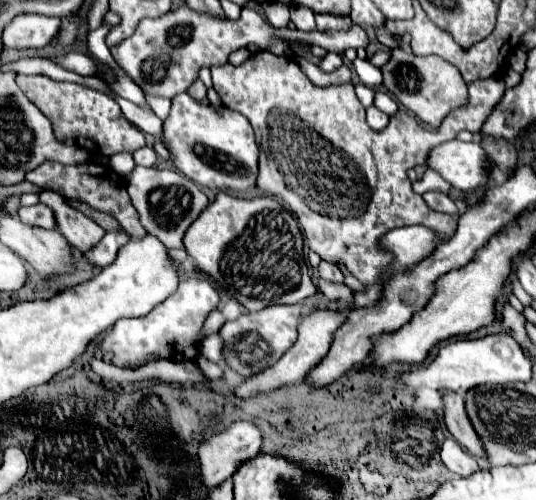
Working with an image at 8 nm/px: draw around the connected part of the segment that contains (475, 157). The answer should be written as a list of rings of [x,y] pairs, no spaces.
[[[451,140],[435,146],[425,166],[439,172],[453,188],[459,188],[463,192],[475,190],[487,182],[487,166],[489,156],[479,146],[479,142],[461,142]]]

